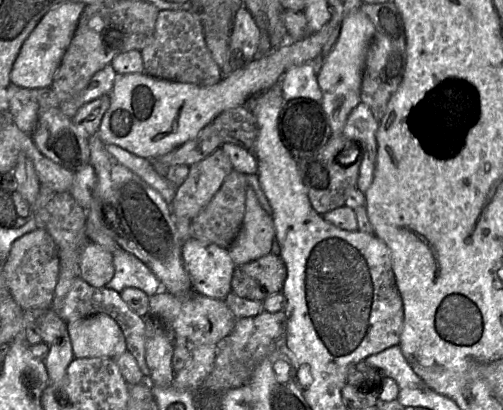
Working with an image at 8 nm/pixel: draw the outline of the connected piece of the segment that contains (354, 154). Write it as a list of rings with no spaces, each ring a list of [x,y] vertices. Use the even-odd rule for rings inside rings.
[[[360,102],[346,119],[342,135],[356,145],[344,149],[349,152],[350,164],[354,161],[360,162],[359,178],[357,188],[365,192],[370,187],[377,158],[376,132],[379,122],[375,119],[371,109]]]

